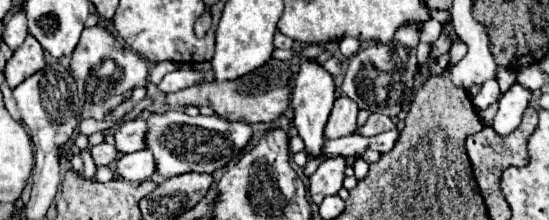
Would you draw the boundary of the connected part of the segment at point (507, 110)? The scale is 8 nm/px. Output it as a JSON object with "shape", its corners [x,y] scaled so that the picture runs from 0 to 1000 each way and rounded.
{"shape":[[[940,377],[933,405],[925,405],[911,450],[911,486],[900,532],[896,586],[914,623],[933,605],[947,568],[951,514],[962,486],[962,459],[965,459],[965,414],[954,405],[951,386]]]}

